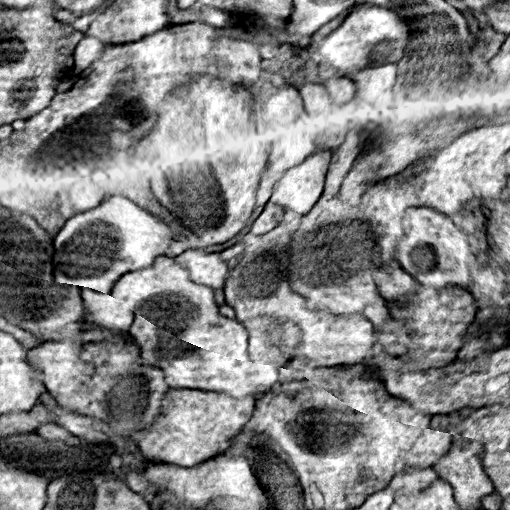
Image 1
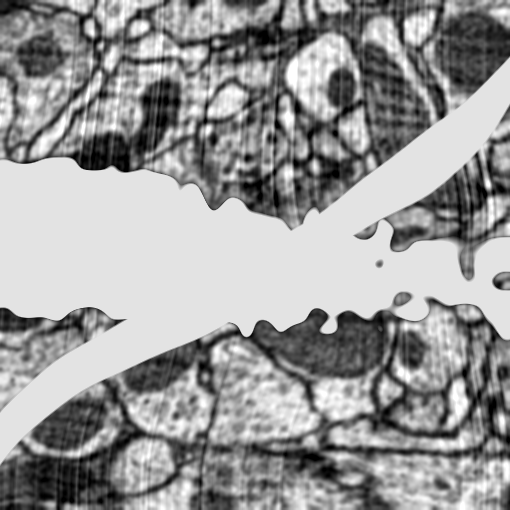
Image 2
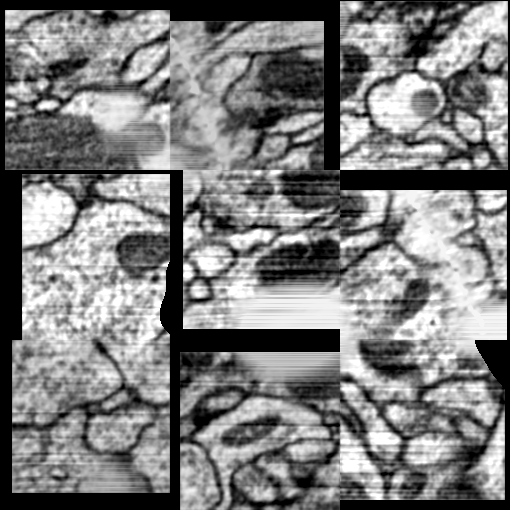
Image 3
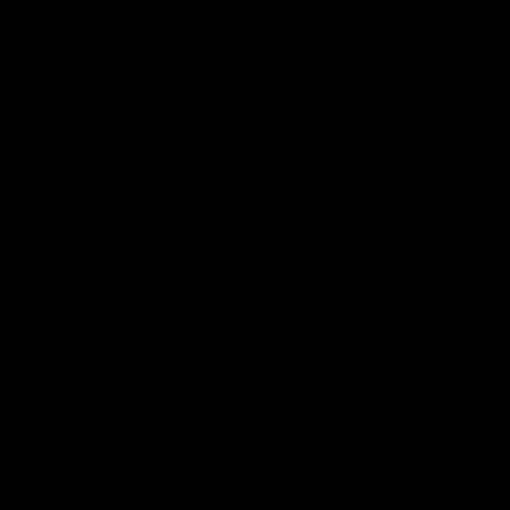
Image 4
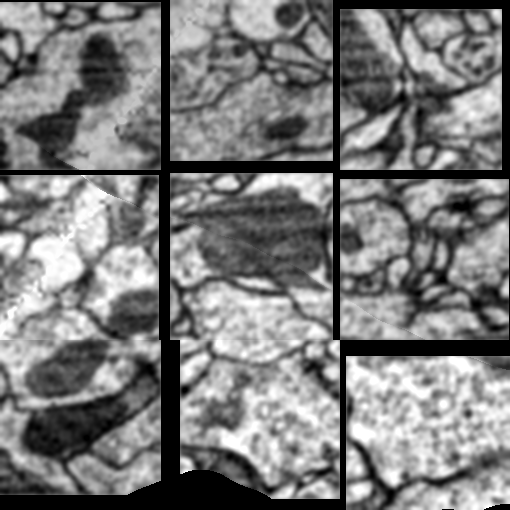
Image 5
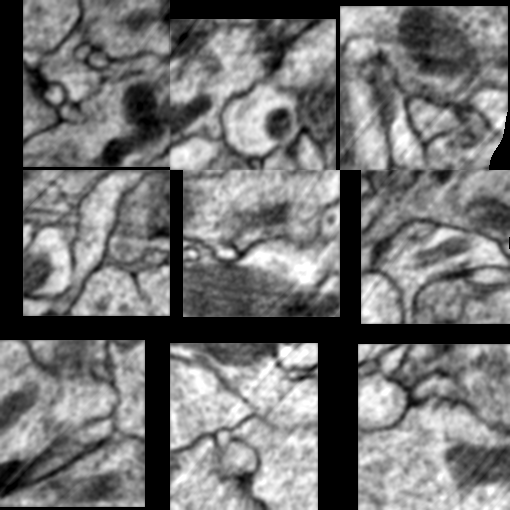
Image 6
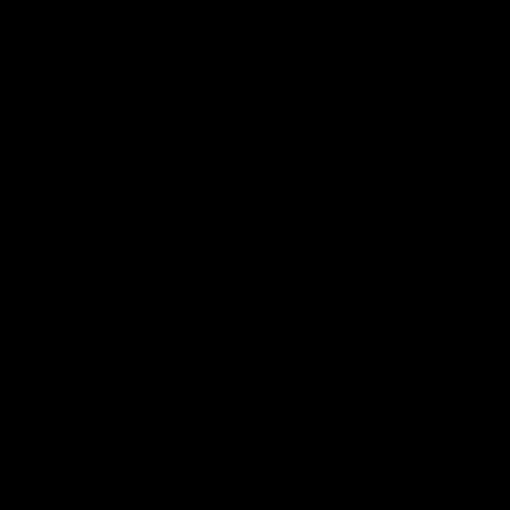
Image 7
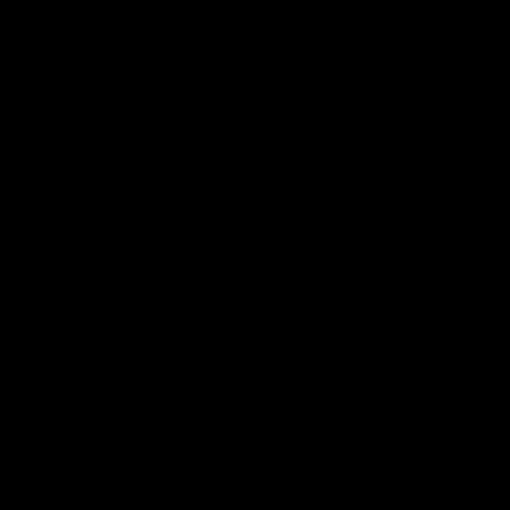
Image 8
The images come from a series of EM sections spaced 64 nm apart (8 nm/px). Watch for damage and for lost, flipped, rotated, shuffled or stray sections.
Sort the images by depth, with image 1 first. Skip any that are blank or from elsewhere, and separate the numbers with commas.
1, 2, 5, 6, 3

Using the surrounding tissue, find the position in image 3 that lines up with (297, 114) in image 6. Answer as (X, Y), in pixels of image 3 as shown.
(446, 94)

